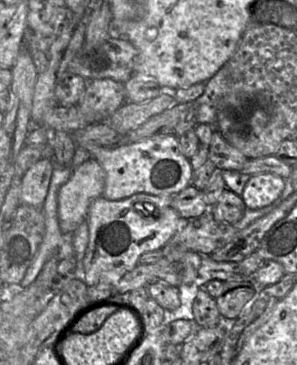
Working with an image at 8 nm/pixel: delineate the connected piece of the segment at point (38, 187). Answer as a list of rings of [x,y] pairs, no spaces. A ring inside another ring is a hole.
[[[42,158],[22,176],[19,204],[43,208],[52,175],[53,162]]]

